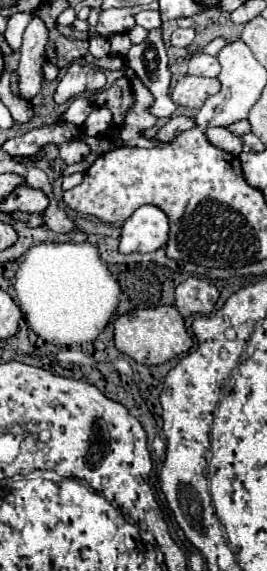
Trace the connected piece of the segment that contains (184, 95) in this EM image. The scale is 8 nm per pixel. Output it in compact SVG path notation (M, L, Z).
M184 76L170 92L170 98L178 106L200 108L210 94L220 90L220 82L216 78L200 78L200 76Z

